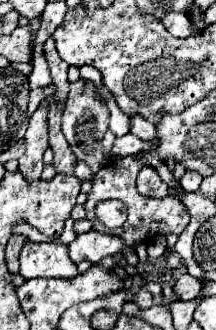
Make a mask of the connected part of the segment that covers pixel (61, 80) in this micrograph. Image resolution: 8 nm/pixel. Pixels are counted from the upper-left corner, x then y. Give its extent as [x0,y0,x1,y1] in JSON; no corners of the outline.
[44,36,68,106]

